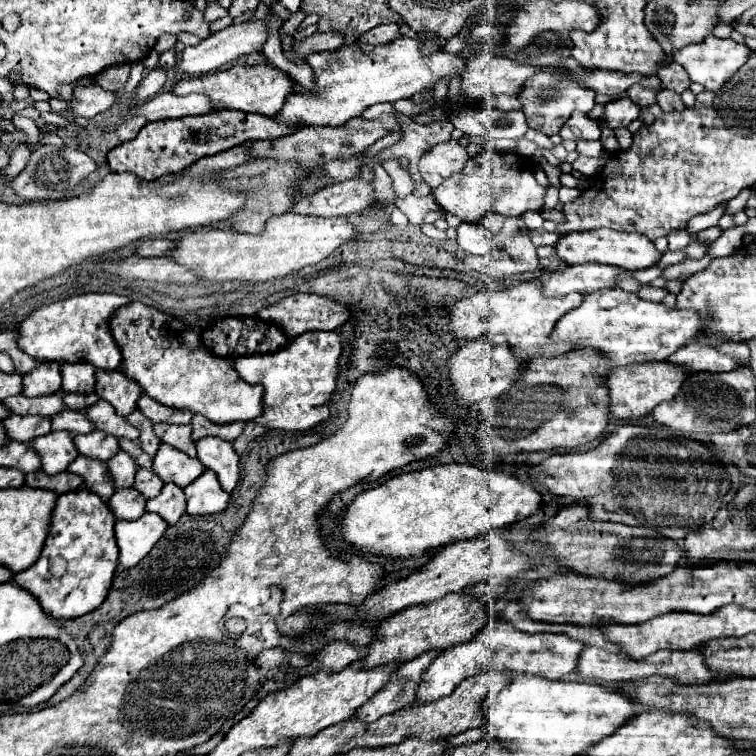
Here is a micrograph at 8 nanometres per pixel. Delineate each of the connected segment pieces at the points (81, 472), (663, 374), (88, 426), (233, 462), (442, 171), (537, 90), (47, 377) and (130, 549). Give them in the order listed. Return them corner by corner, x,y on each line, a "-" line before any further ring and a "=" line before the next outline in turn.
78,455
70,465
68,471
82,477
82,485
86,489
90,489
92,493
96,493
102,501
108,501
114,493
114,485
110,481
106,463
98,461
98,459
90,459
90,457
82,457
=
668,361
634,363
630,367
610,369
610,373
606,375
606,385
610,389
610,403
618,409
618,419
638,419
648,415
658,403
672,401
686,377
688,377
686,369
672,365
=
64,409
52,417
52,431
70,431
76,435
76,433
94,431
94,425
86,419
86,415
82,411
=
206,437
196,441
196,449
198,459
204,463
204,467
212,469
218,475
218,481
226,493
232,493
240,477
238,455
232,443
222,441
218,437
=
449,140
434,146
418,161
418,171
422,179
434,189
446,177
458,173
469,159
466,148
456,140
=
550,69
550,71
542,71
540,75
534,75
534,79
530,79
530,83
526,85
526,91
522,91
522,95
518,97
522,103
522,111
526,115
528,127
542,131
548,137
560,131
560,127
568,121
572,111
588,113
596,105
594,101
596,93
590,91
586,83
578,83
576,79
570,79
570,75
566,75
564,69
=
40,363
34,371
22,377
22,395
38,397
50,395
60,389
60,365
58,363
=
144,513
136,521
116,521
116,541
120,547
120,565
130,569
134,567
154,543
164,535
166,521
156,513

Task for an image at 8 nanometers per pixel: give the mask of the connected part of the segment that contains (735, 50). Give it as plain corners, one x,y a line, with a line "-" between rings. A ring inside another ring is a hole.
708,35
700,43
692,43
682,51
674,51
674,61
680,63
692,81
702,83
710,91
722,89
726,79
746,63
750,49
734,39
718,39

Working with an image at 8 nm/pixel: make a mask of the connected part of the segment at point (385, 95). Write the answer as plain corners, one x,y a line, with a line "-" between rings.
402,37
374,49
372,45
344,45
334,51
312,53
308,55
308,63
314,71
314,90
290,94
284,109
276,115
280,123
340,127
348,119
362,115
364,109
374,103
408,99
414,93
432,89
442,77
450,79
452,75
460,75
464,69
464,55
452,55
440,49
424,57
416,39

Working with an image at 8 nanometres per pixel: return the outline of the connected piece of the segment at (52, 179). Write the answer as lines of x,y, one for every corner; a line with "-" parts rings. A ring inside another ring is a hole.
42,145
34,151
34,155
30,155
26,169
12,179
10,187
24,201
58,201
66,197
66,189
74,189
96,169
98,165
78,149
68,149
68,147
58,149
54,145

